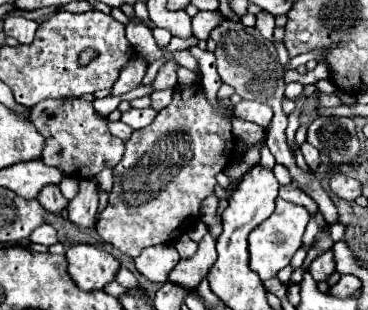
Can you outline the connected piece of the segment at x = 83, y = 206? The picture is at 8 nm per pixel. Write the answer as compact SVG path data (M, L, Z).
M82 180L80 192L68 204L68 218L82 228L94 228L98 214L98 182Z

